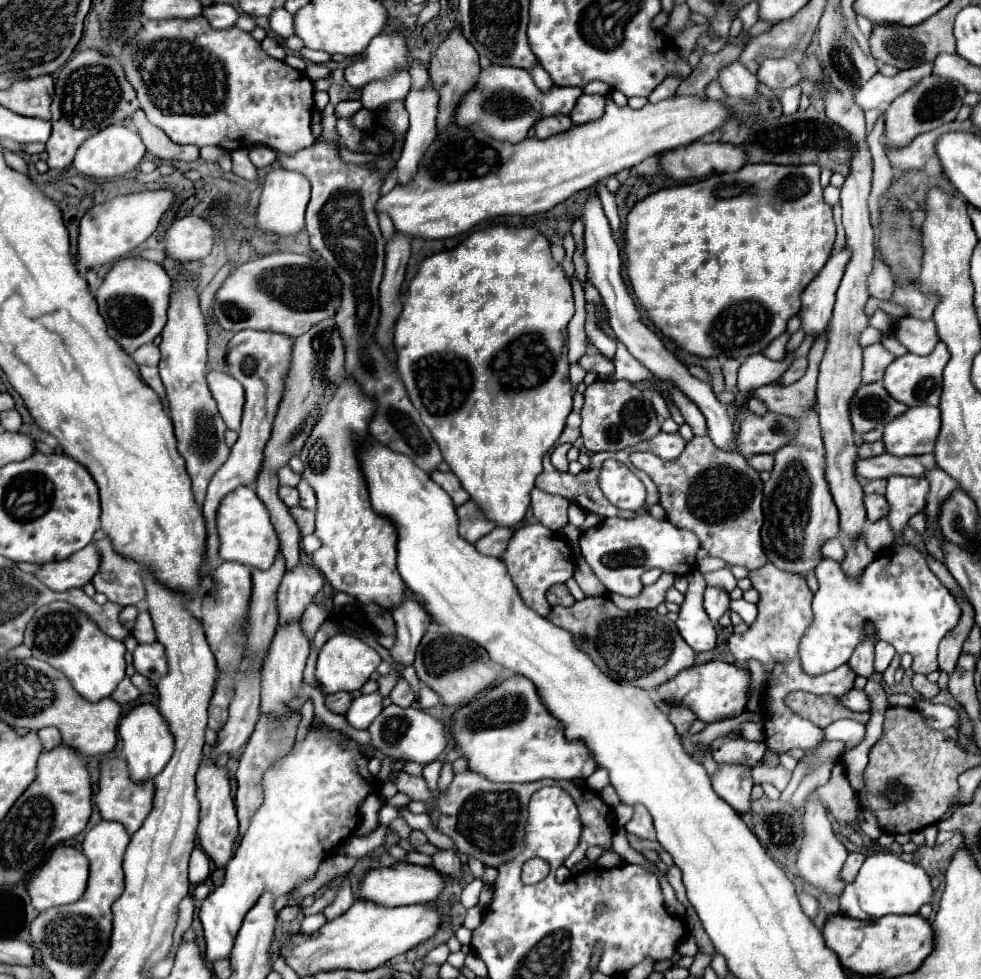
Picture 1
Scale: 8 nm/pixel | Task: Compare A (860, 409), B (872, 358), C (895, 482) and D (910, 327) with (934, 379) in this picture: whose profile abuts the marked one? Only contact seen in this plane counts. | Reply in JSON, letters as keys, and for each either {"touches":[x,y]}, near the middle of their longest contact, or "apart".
{"A":{"touches":[893,396]},"B":{"touches":[886,368]},"C":"apart","D":{"touches":[925,354]}}

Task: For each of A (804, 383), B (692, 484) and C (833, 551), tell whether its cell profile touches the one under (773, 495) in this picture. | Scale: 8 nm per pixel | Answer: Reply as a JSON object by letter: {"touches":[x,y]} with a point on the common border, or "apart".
{"A":{"touches":[804,411]},"B":{"touches":[762,524]},"C":{"touches":[824,543]}}

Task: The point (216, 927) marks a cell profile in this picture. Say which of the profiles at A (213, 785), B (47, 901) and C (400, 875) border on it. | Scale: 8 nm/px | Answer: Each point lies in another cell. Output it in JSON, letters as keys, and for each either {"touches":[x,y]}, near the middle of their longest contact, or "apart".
{"A":{"touches":[229,860]},"B":"apart","C":"apart"}

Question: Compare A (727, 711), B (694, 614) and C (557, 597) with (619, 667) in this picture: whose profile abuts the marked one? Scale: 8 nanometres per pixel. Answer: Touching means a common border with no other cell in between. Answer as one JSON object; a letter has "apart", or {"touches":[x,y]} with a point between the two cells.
{"A":{"touches":[674,675]},"B":{"touches":[684,639]},"C":{"touches":[564,606]}}

